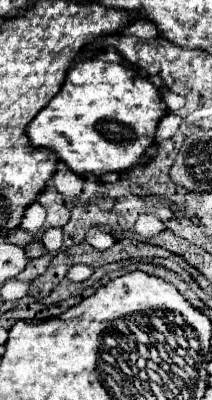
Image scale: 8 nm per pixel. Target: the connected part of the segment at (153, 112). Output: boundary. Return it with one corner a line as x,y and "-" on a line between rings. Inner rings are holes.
82,60
76,62
62,84
62,90
48,102
46,108
38,112
38,116
28,124
26,132
34,146
42,146
54,150
76,174
96,174
102,176
106,172
124,172
140,162
144,152
154,144
154,132
158,122
168,114
168,108
162,100
160,90
140,78
136,72
122,64
110,64
102,60

